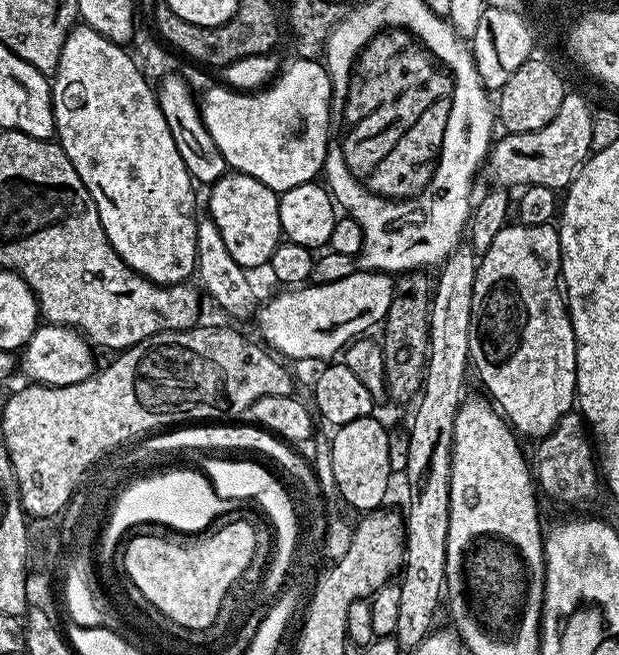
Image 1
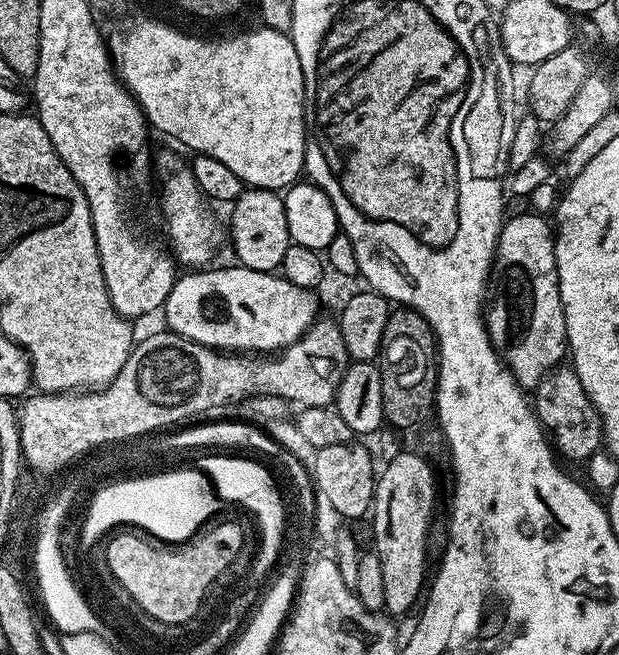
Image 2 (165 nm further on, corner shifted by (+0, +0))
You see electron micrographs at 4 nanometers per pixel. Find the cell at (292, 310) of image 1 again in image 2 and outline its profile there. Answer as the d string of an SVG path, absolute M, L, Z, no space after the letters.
M216 267L177 275L162 317L168 323L165 325L182 338L240 354L276 354L304 337L316 323L320 304L313 289L294 286L276 272Z

